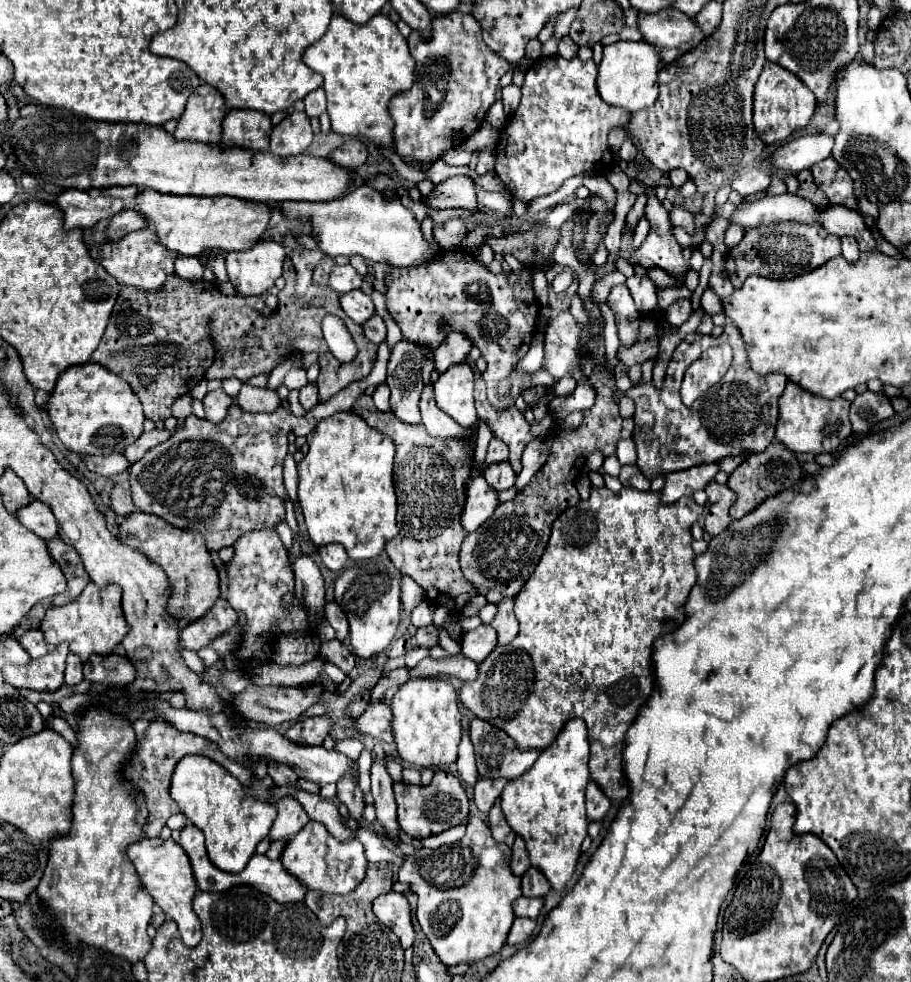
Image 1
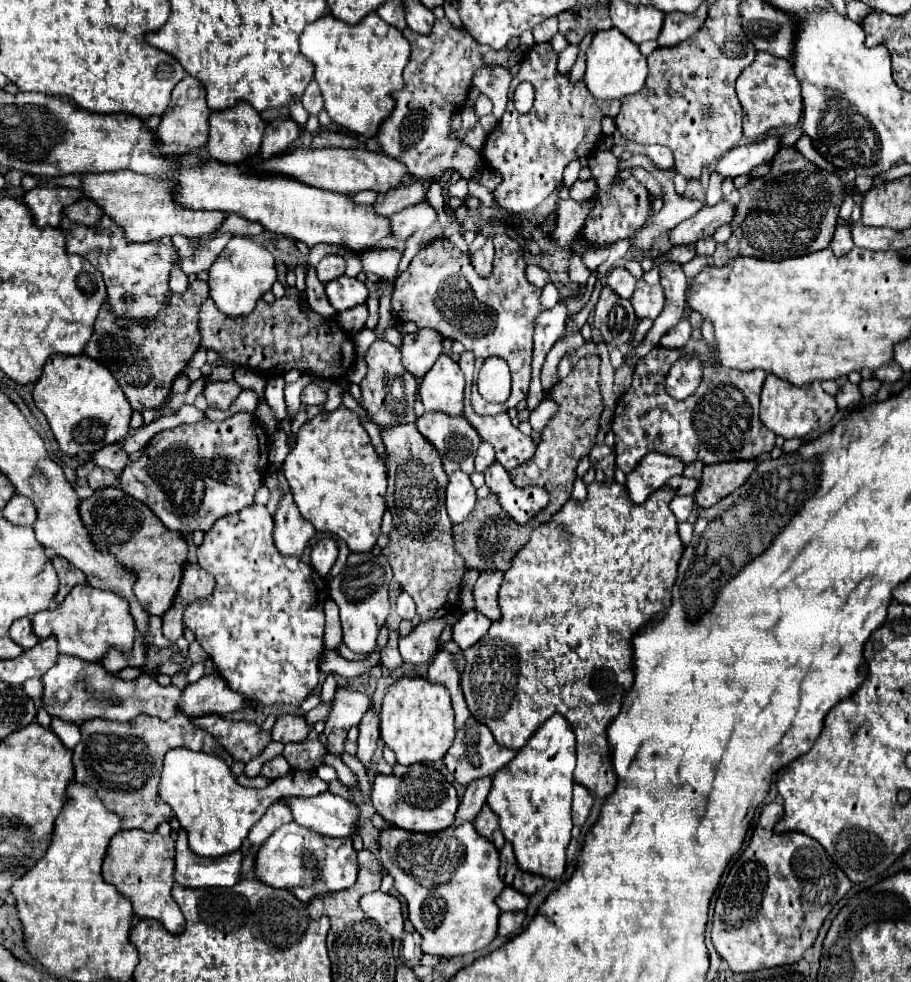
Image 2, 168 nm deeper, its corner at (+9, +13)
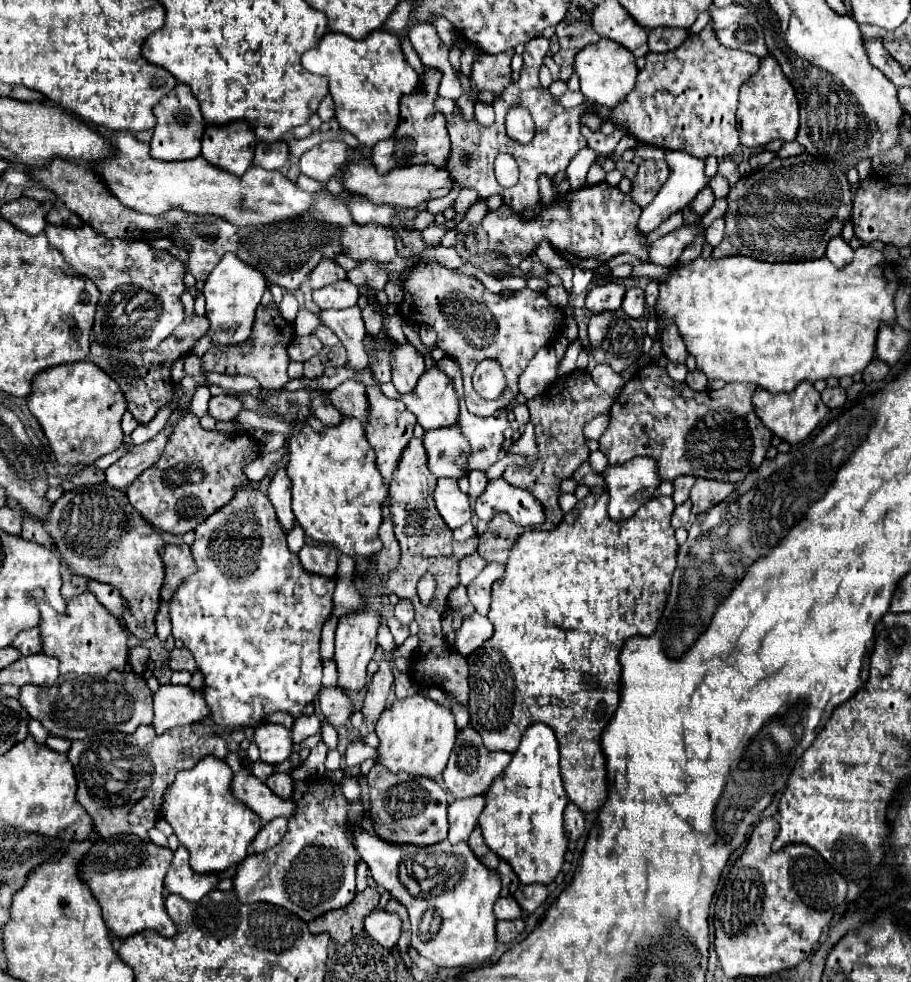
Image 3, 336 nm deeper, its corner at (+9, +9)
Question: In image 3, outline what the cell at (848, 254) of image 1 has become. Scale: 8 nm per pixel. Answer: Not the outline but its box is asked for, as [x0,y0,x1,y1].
[826,236,854,268]

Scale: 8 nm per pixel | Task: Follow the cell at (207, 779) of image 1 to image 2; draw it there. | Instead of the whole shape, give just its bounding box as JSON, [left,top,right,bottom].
[160,748,328,858]

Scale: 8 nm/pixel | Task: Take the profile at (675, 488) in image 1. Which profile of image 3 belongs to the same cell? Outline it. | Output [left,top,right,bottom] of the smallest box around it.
[600,456,658,522]

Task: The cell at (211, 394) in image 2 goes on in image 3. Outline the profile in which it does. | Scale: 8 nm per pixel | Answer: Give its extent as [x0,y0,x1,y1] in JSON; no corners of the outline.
[208,394,242,420]

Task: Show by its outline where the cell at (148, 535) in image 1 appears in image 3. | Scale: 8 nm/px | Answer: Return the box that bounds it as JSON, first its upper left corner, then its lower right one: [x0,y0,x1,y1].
[42,484,164,640]

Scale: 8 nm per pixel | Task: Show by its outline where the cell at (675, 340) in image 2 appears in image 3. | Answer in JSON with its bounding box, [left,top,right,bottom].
[666,362,688,382]

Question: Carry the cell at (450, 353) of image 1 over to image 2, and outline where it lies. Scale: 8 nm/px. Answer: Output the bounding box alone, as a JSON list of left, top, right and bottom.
[402,328,444,378]

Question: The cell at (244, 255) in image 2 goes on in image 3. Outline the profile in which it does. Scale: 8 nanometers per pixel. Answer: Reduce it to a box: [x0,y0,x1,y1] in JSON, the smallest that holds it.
[192,254,266,358]

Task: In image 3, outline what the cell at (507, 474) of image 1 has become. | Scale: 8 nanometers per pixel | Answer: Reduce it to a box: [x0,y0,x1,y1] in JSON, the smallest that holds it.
[474,478,544,528]

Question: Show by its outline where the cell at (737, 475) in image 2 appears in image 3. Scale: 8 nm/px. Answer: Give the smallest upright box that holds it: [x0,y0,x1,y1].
[692,478,734,514]

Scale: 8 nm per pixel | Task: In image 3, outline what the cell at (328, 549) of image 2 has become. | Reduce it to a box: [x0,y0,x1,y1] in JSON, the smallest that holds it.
[300,544,338,576]

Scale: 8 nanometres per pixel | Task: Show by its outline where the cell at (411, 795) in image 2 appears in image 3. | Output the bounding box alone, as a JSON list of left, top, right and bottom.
[366,764,448,846]

